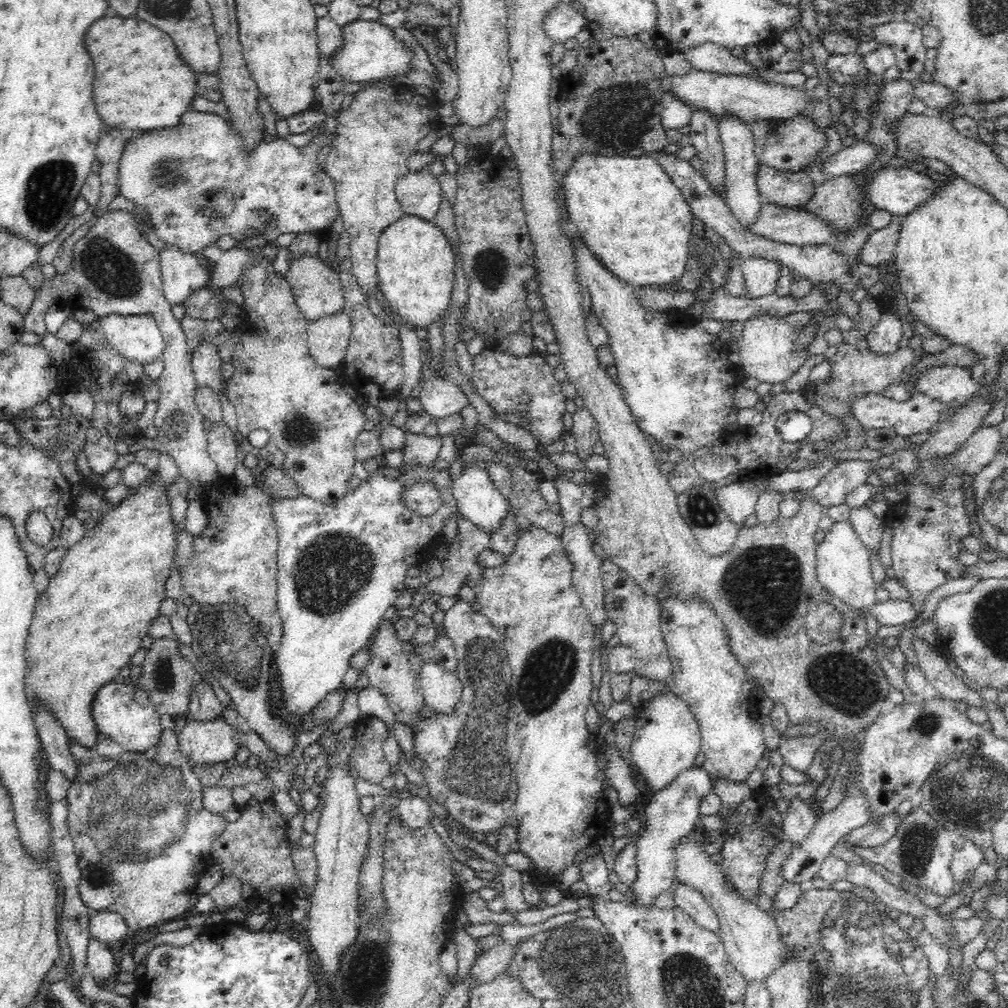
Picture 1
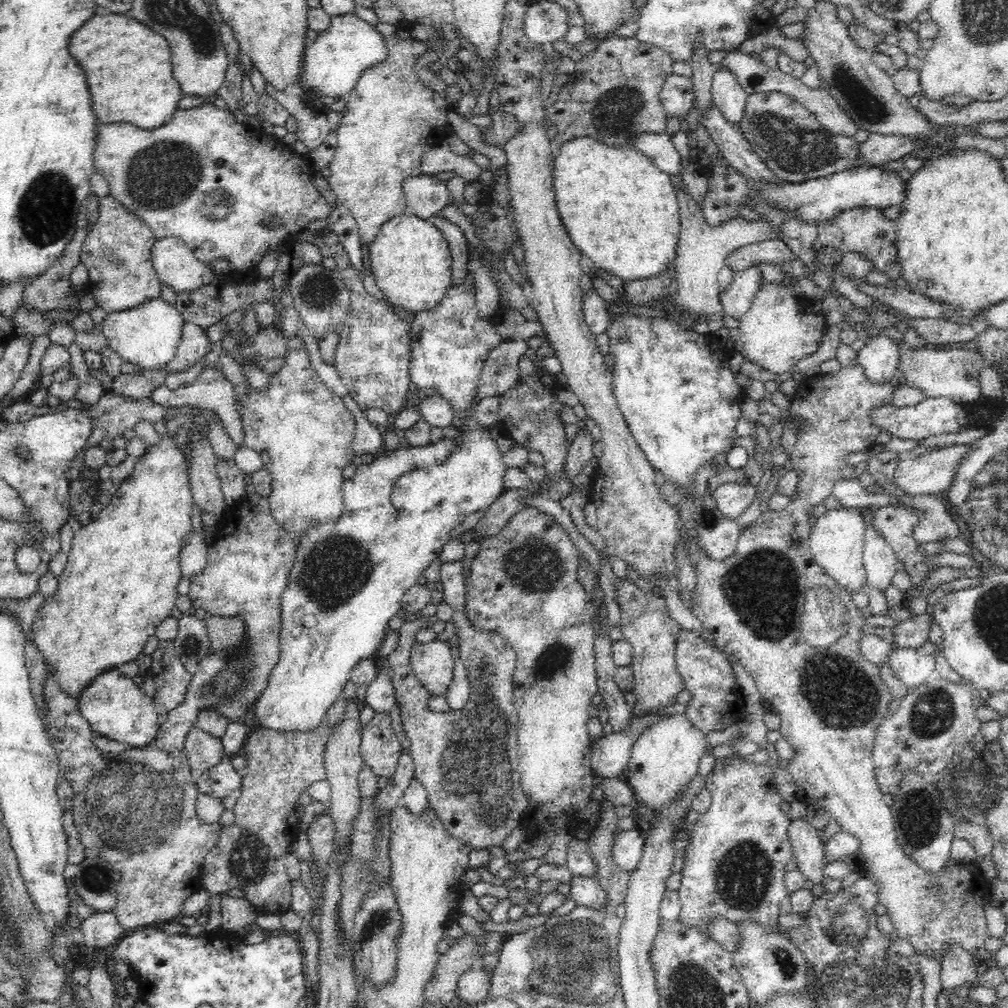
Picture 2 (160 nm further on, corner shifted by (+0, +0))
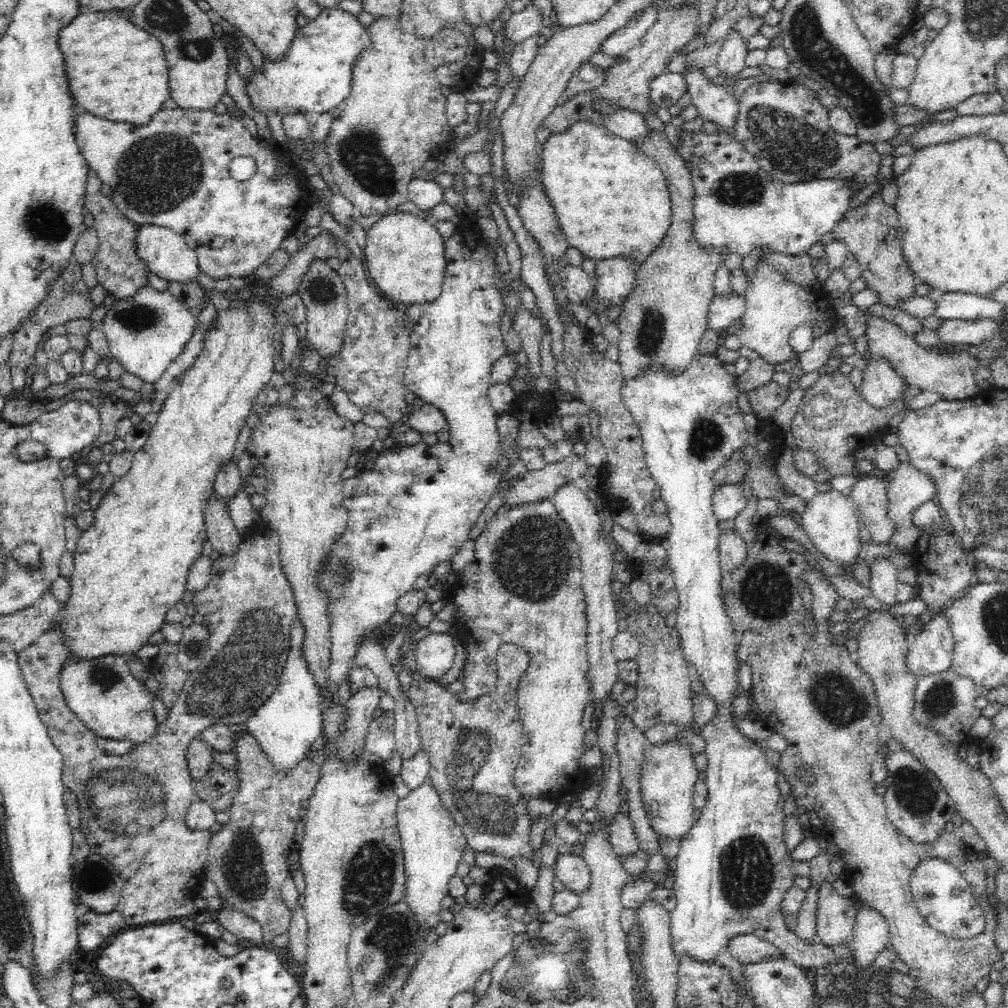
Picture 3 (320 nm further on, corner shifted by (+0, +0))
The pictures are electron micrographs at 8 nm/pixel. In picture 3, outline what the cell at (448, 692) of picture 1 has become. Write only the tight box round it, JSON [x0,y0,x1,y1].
[414,634,455,682]

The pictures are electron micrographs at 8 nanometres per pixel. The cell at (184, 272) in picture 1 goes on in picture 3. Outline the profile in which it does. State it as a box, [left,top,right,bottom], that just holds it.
[136,225,200,284]

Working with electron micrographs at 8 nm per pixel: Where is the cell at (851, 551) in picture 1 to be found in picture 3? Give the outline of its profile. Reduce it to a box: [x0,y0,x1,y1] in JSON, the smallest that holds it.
[802,490,862,571]

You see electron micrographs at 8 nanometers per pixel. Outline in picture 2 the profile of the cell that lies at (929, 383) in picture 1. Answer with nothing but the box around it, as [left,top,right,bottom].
[899,339,987,404]

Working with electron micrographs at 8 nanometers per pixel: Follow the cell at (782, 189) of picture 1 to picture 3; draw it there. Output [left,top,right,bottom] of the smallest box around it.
[684,68,739,135]

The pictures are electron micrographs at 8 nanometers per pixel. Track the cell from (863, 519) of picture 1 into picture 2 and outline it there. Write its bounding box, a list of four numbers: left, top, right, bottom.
[863,526,899,593]

